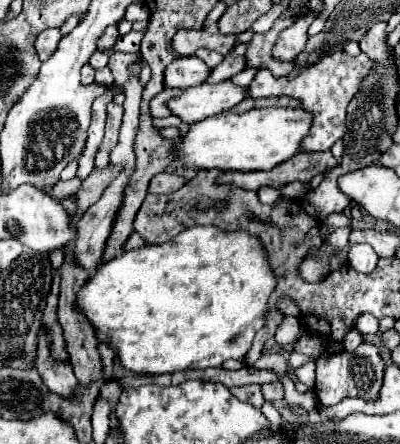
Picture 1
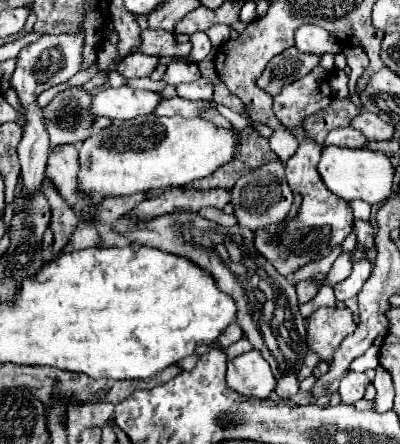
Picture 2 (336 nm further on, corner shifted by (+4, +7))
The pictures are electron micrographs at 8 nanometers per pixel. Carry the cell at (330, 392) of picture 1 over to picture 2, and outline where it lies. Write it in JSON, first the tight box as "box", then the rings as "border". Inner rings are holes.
{"box":[307,308,357,364],"border":[[[319,308],[307,326],[307,344],[327,364],[333,362],[333,354],[339,344],[357,330],[351,310],[345,308]]]}

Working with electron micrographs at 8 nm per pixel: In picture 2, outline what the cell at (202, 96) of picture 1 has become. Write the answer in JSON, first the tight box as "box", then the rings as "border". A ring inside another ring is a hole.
{"box":[91,86,163,120],"border":[[[129,86],[123,88],[103,88],[93,96],[91,112],[95,116],[107,116],[113,120],[131,120],[137,116],[153,114],[161,104],[163,96],[151,90],[135,90]]]}

